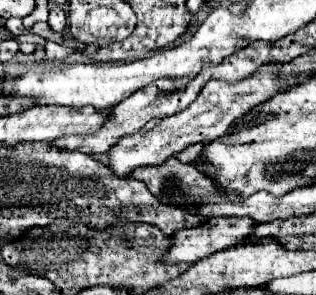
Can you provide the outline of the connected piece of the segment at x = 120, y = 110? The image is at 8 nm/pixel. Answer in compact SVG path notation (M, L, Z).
M161 80L161 84L153 84L153 88L137 90L133 96L125 98L121 104L117 104L117 106L109 112L107 120L103 122L103 126L101 126L97 132L87 134L87 136L81 136L81 134L61 136L61 138L53 140L53 146L57 146L59 150L69 150L69 152L77 150L77 152L83 152L83 154L105 154L105 152L113 146L113 140L117 140L117 136L125 136L125 134L129 134L129 132L137 132L137 130L141 130L149 120L153 120L153 118L159 120L161 116L169 116L169 114L173 114L173 112L179 112L181 108L185 108L189 102L195 100L201 84L205 84L205 80L199 80L199 84L197 84L197 82L189 82L189 84L187 84L187 90L173 92L173 96L163 96L161 100L157 100L155 96L157 96L157 92L161 92L161 90L165 90L165 88L171 88L169 80Z

